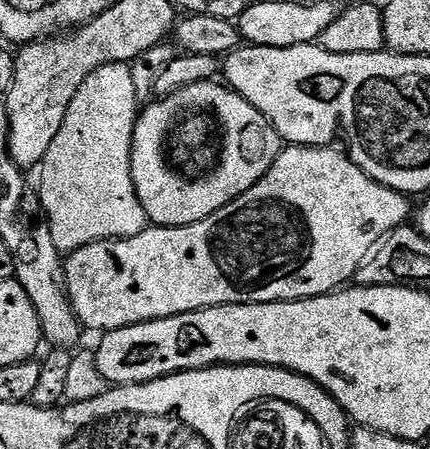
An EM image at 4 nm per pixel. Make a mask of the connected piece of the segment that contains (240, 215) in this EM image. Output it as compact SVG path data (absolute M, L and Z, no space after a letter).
M289 145L282 148L275 163L267 171L267 175L263 175L263 179L259 179L255 187L251 187L243 195L239 195L234 201L227 203L219 211L215 211L215 215L199 223L180 225L174 229L146 227L139 235L128 237L123 241L97 241L68 254L63 261L65 290L69 293L69 302L82 326L86 330L101 329L100 331L122 329L144 321L158 321L164 317L174 317L180 313L194 313L197 309L210 309L220 305L262 305L276 301L302 301L308 297L323 297L327 293L340 290L346 283L352 282L362 265L369 260L371 254L388 237L391 230L401 228L410 220L409 201L410 198L406 194L396 193L394 189L388 189L385 185L368 177L340 148Z

